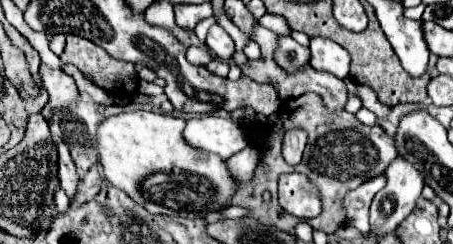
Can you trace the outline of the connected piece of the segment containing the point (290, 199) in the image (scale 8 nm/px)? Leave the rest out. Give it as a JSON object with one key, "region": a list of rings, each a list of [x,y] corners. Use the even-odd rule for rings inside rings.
{"region":[[[284,173],[280,176],[278,201],[286,212],[300,219],[316,217],[322,211],[320,193],[302,173]]]}

